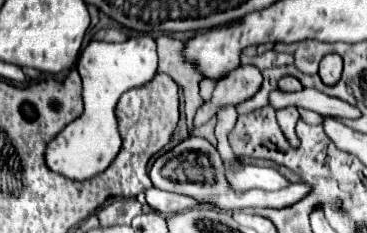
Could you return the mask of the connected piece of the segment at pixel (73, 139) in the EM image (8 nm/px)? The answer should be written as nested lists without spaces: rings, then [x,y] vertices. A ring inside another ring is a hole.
[[[138,34],[123,42],[111,44],[103,40],[91,40],[77,62],[77,72],[83,78],[83,102],[85,112],[67,124],[61,134],[57,134],[47,146],[47,166],[73,180],[87,180],[103,172],[121,148],[121,138],[117,132],[115,104],[119,96],[135,86],[143,86],[157,72],[157,44],[149,34]]]

